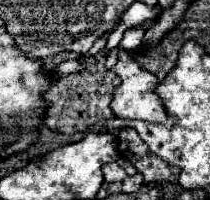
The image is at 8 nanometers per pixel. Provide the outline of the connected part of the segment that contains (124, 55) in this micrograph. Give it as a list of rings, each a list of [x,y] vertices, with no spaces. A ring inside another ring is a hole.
[[[119,50],[119,66],[113,66],[111,72],[121,78],[121,84],[115,88],[111,102],[111,110],[117,118],[139,118],[157,124],[167,120],[163,102],[159,102],[159,96],[155,94],[159,80],[155,74],[143,70],[137,62],[133,62],[127,50]]]

